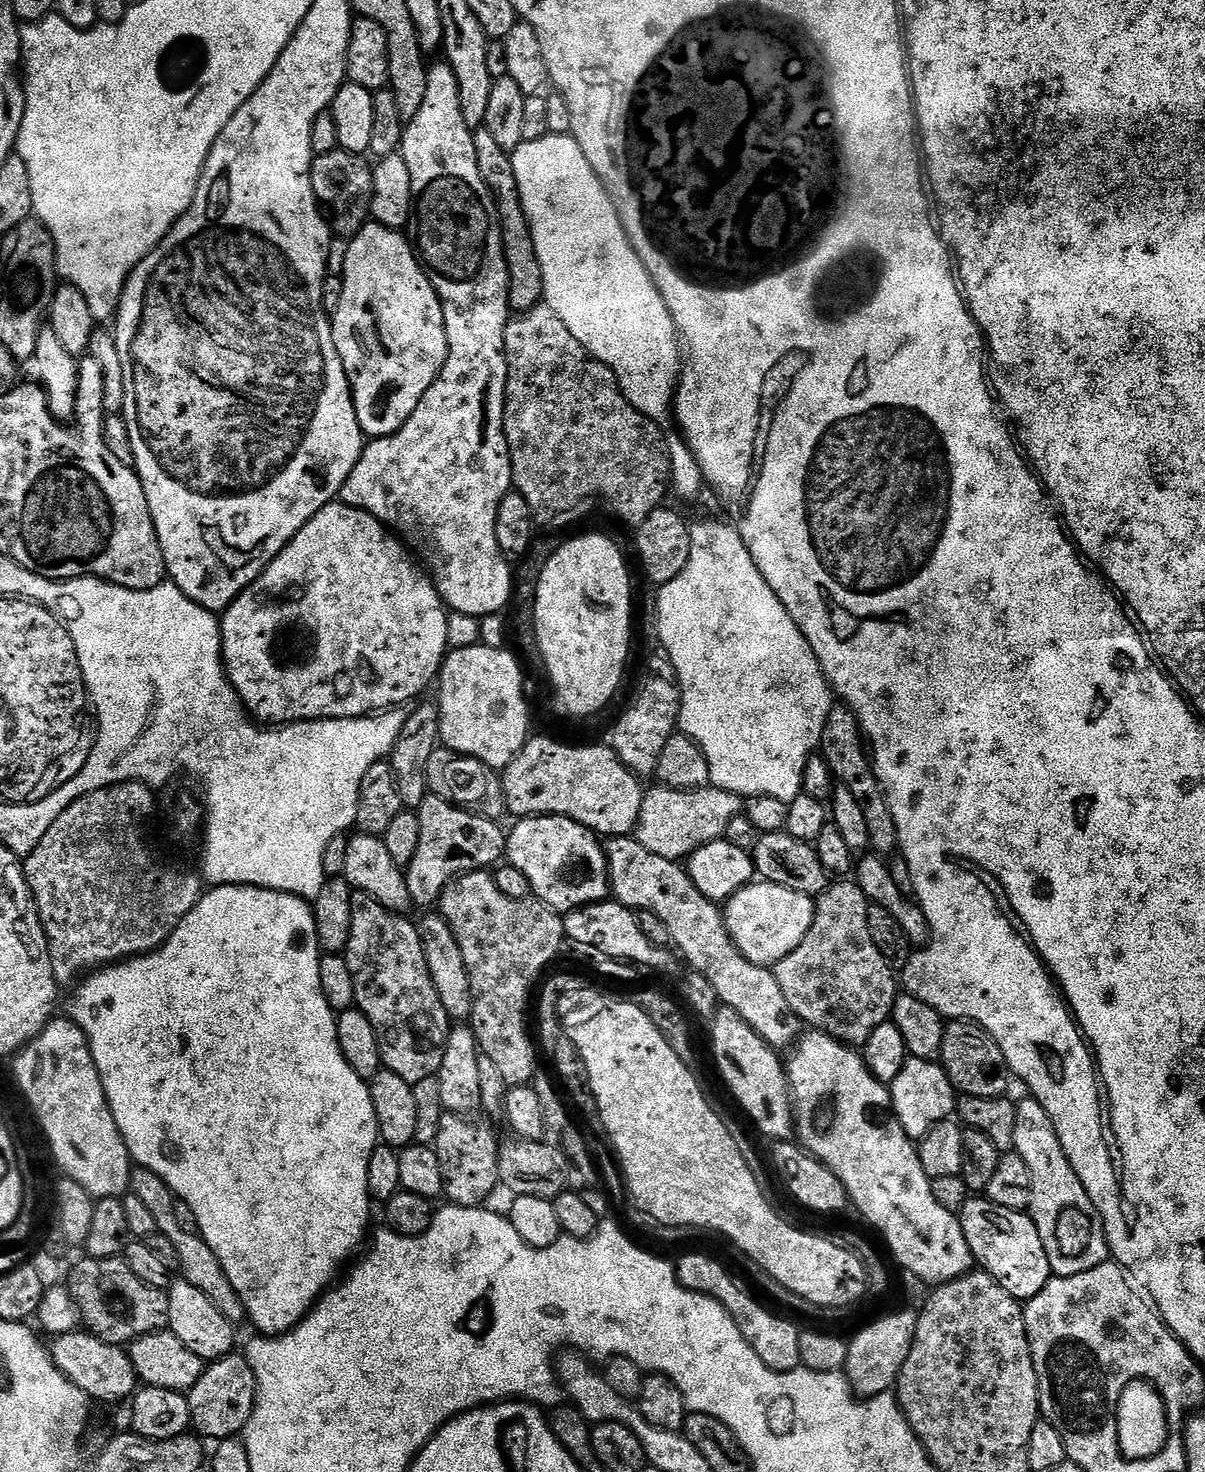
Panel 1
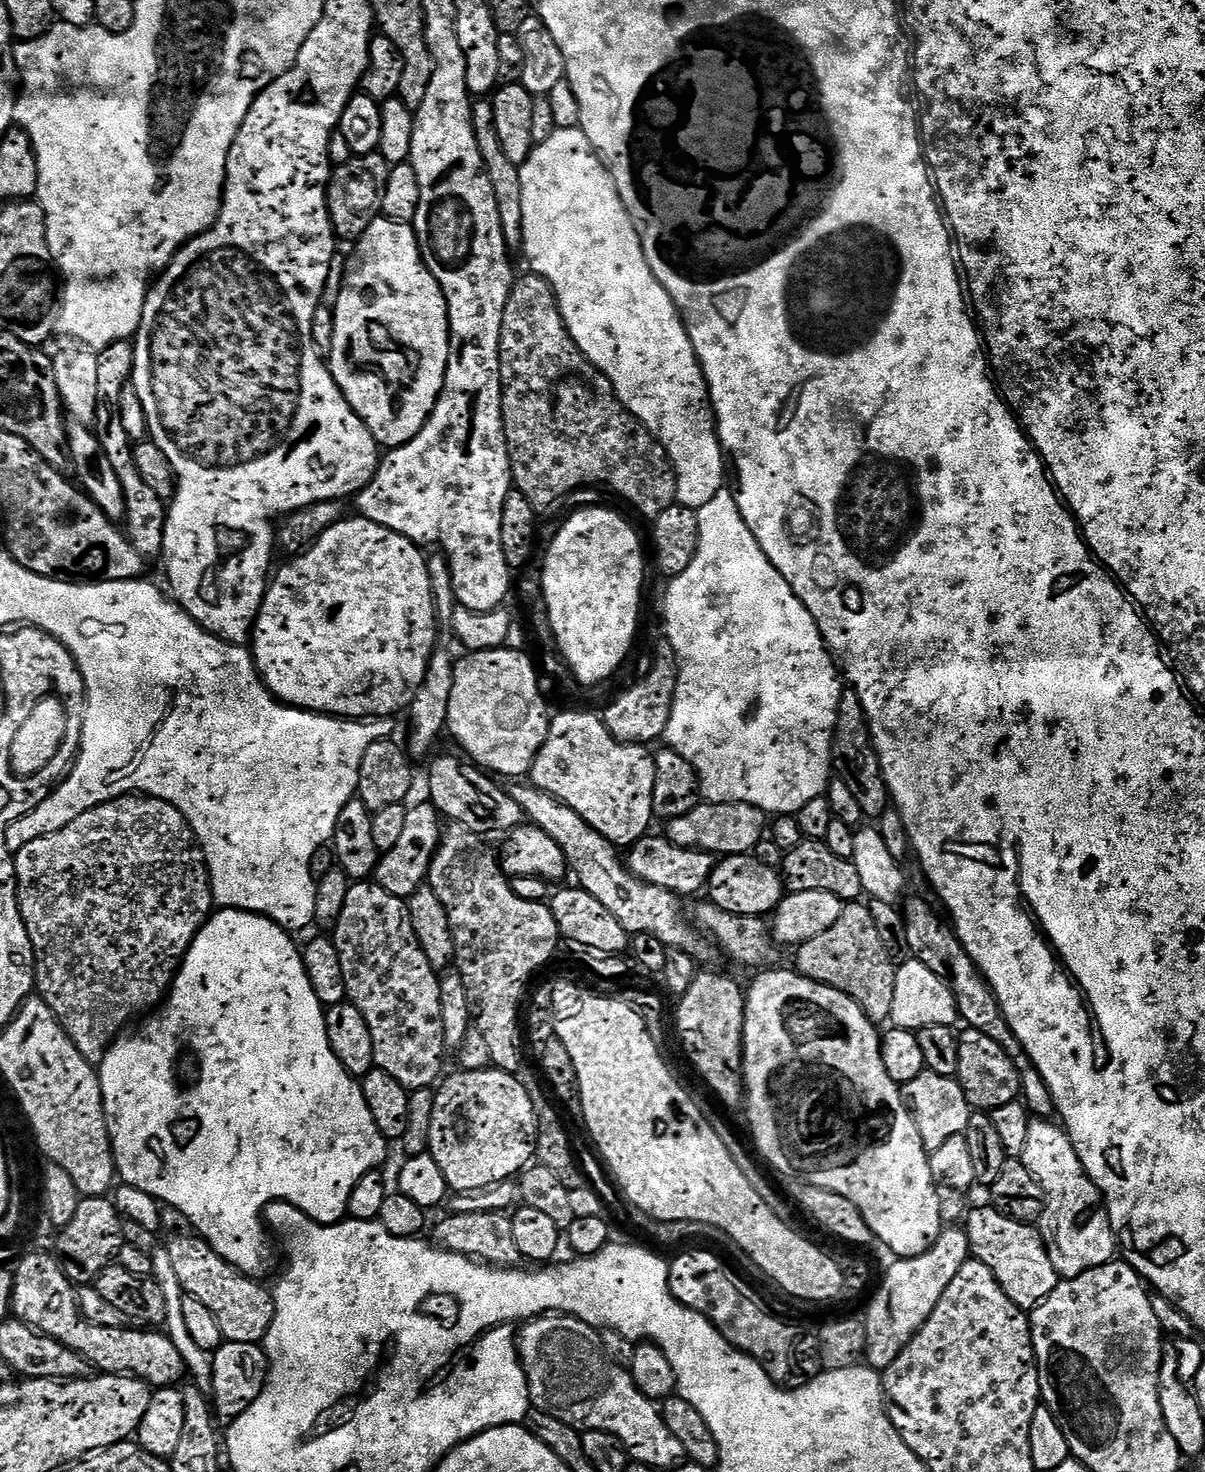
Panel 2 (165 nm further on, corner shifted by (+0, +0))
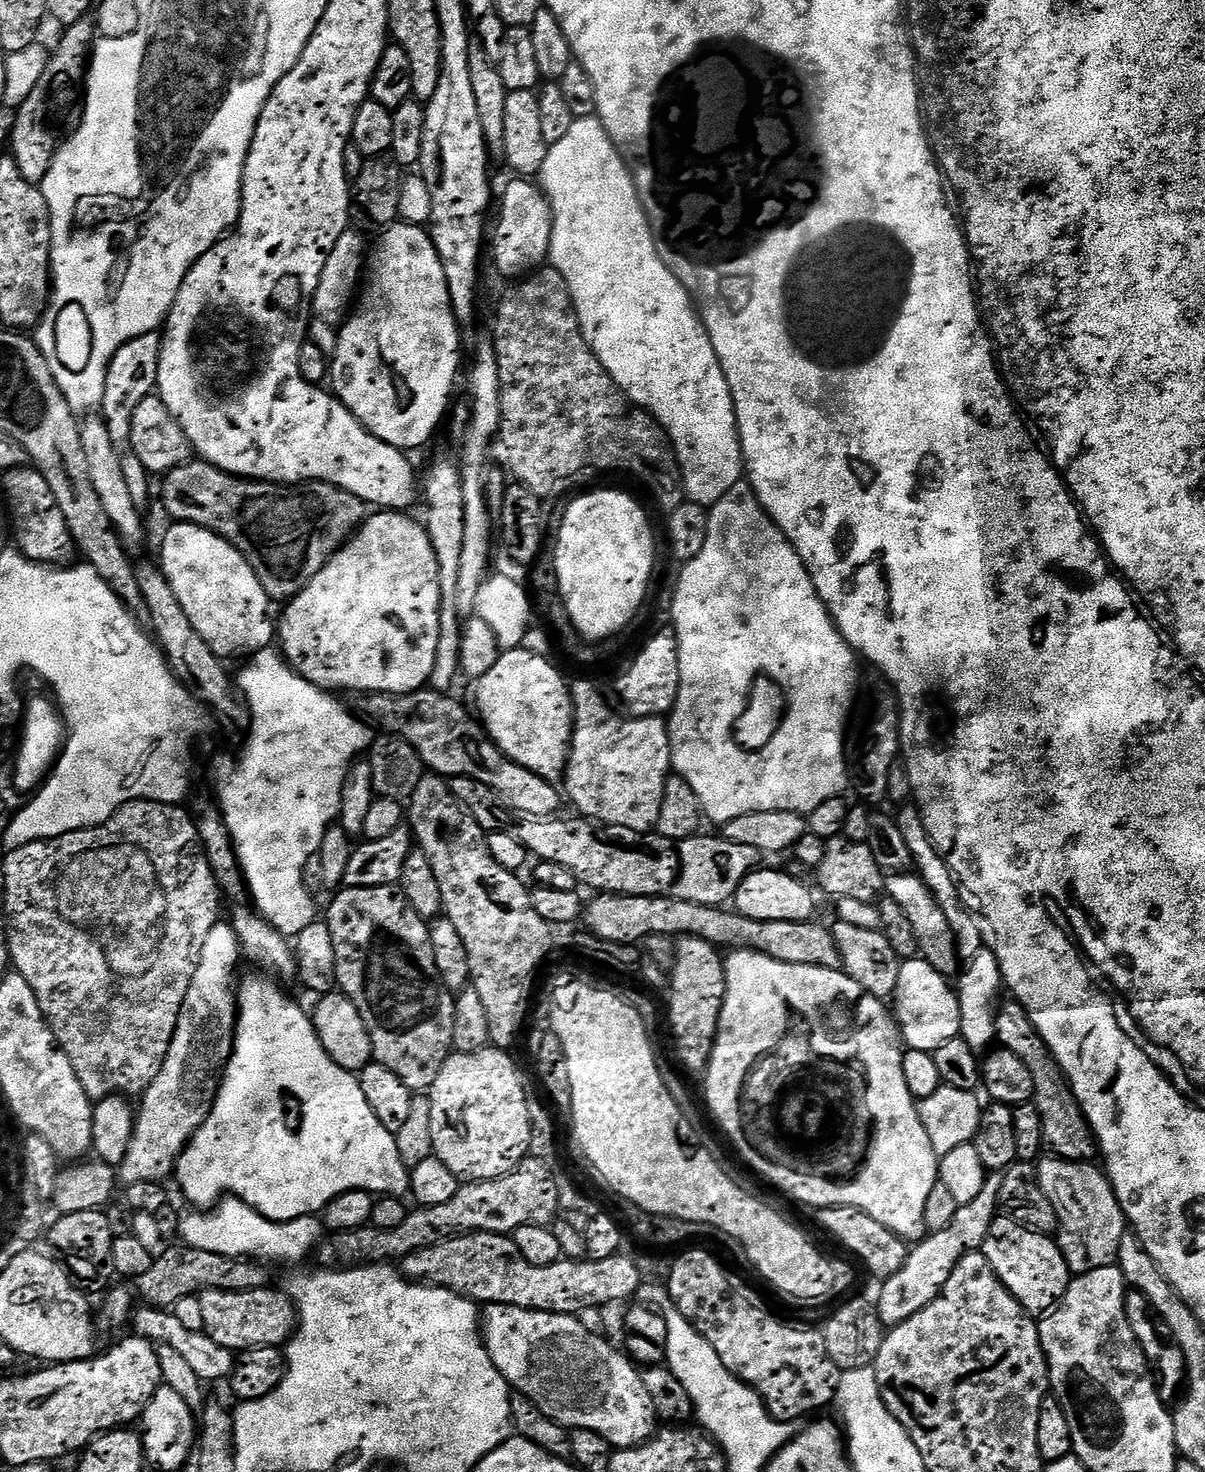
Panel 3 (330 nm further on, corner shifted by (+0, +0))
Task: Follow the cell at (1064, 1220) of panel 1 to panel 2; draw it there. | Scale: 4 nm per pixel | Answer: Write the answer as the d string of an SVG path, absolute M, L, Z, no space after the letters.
M1048 1118L1032 1119L1022 1159L1026 1170L1030 1170L1030 1174L1034 1174L1036 1181L1044 1187L1042 1235L1044 1245L1050 1254L1050 1262L1054 1262L1054 1270L1058 1275L1069 1280L1078 1274L1086 1274L1086 1270L1094 1270L1103 1264L1113 1263L1115 1256L1112 1255L1118 1252L1118 1236L1112 1230L1108 1208L1104 1205L1104 1196L1098 1190L1095 1182L1086 1174L1082 1162L1074 1150L1071 1138L1059 1123L1052 1123L1056 1122Z

